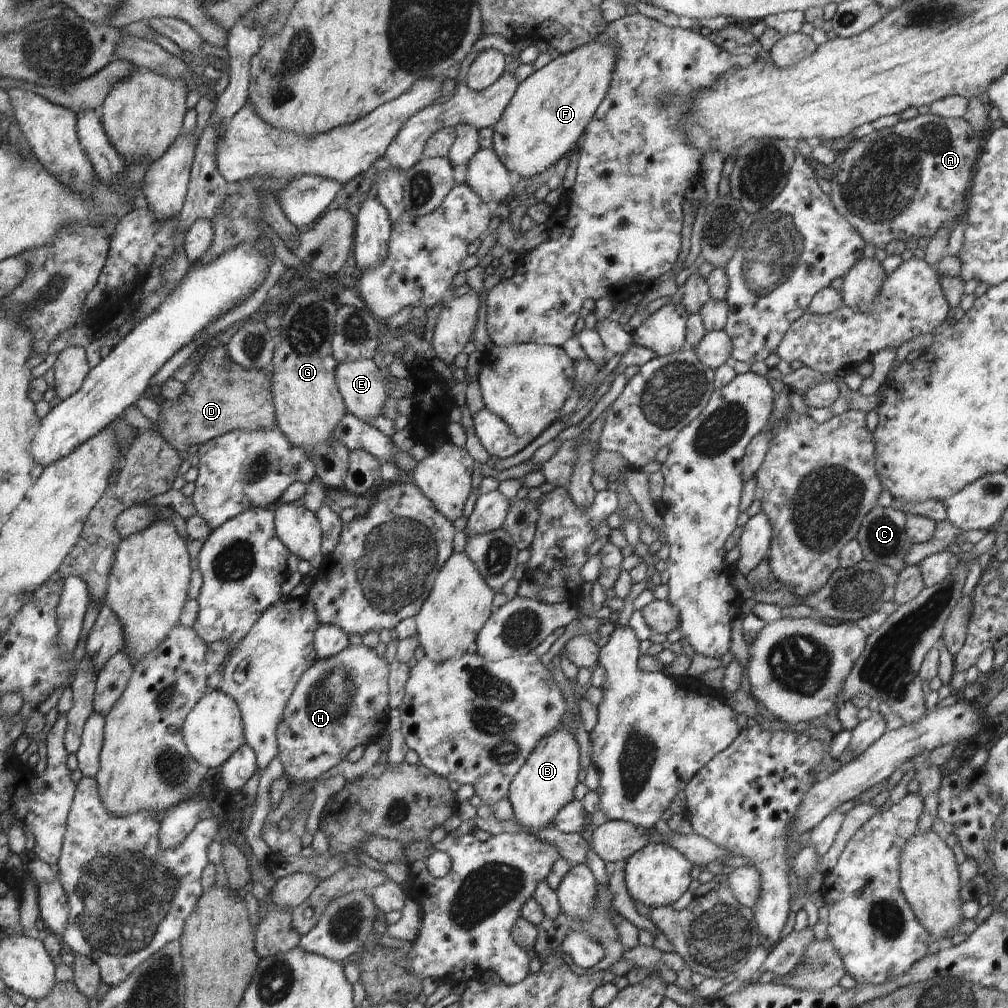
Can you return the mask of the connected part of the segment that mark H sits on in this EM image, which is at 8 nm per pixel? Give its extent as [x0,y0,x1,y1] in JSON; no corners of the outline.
[276,644,389,786]

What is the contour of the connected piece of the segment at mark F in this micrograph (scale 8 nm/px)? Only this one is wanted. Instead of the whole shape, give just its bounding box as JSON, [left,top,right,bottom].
[491,38,615,178]

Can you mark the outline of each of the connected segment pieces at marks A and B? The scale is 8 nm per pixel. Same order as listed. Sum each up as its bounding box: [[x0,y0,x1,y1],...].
[[829,112,986,249],[508,721,580,831]]

